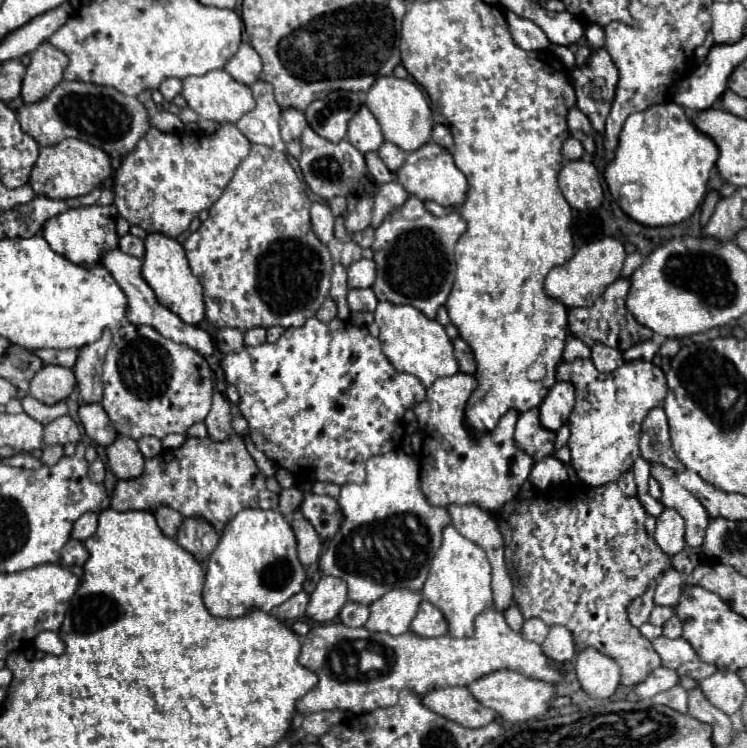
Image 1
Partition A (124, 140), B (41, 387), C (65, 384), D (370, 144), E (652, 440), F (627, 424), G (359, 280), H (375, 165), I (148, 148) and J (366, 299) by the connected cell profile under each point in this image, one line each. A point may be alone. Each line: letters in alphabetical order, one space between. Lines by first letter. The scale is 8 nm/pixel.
A
B C
D
E
F
G
H
I
J

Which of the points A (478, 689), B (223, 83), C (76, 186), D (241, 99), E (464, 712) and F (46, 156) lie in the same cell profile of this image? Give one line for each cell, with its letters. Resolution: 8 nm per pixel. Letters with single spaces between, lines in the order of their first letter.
A
B D
C F
E

